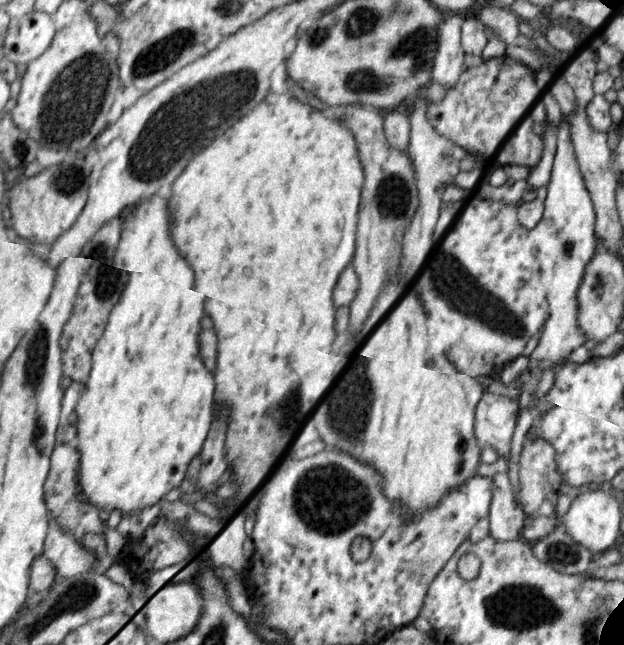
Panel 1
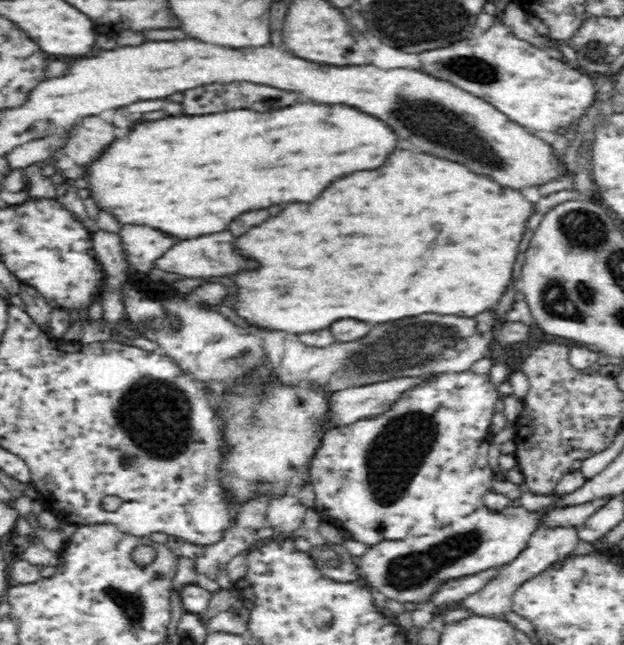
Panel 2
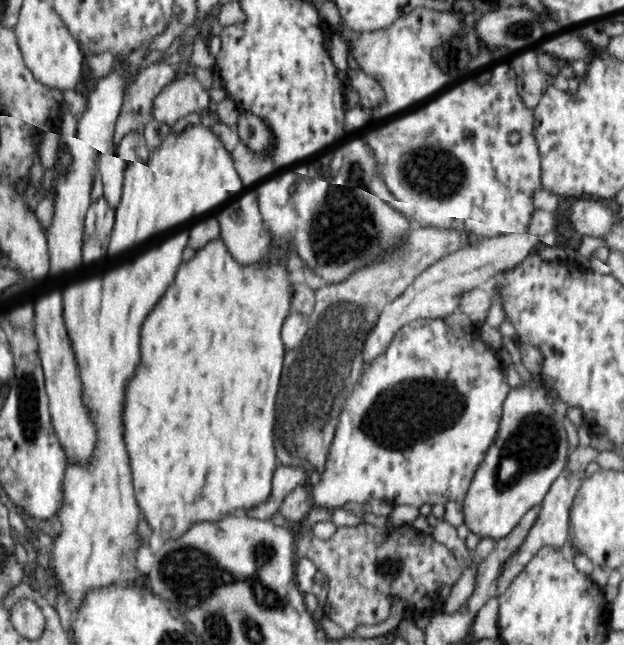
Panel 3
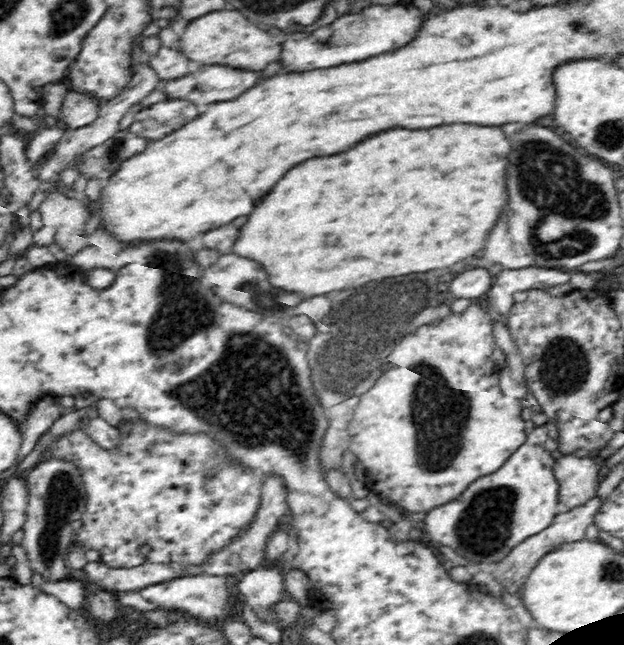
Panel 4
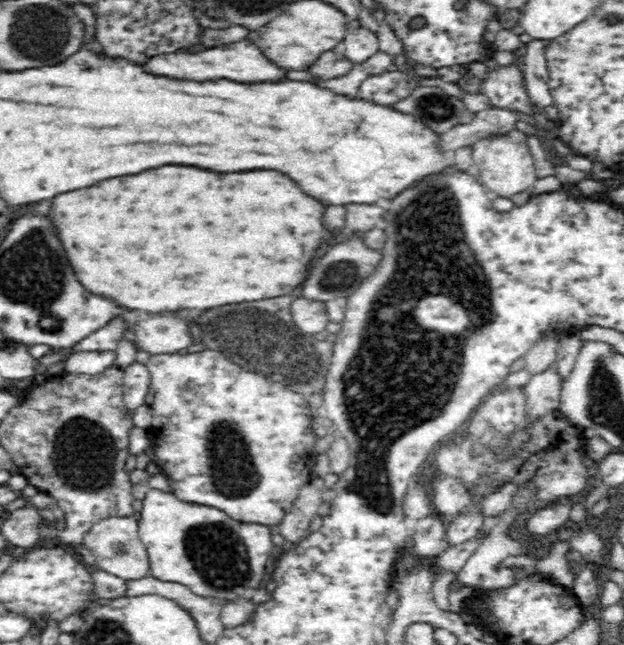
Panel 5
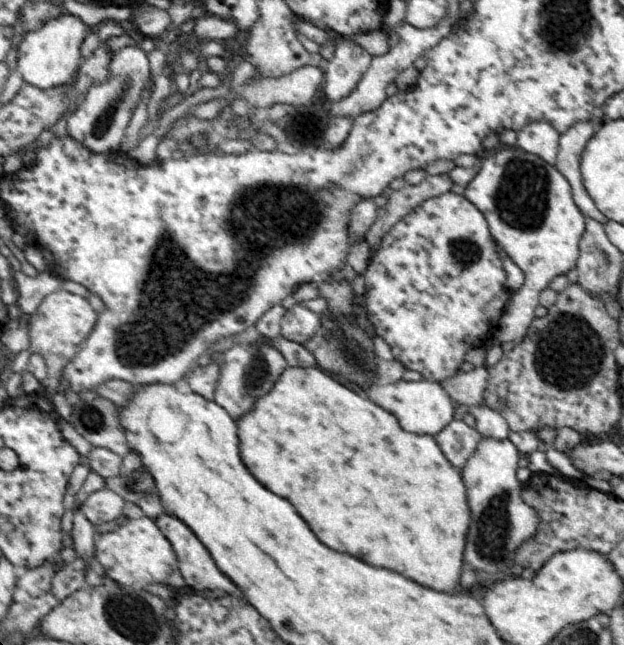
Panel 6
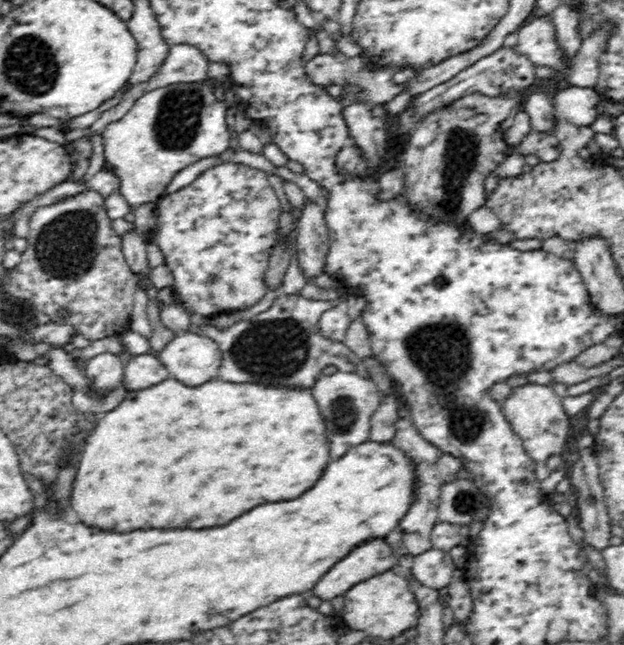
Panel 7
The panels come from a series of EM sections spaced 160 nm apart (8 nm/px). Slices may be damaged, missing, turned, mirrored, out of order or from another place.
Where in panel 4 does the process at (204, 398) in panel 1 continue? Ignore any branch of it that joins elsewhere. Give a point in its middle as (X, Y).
(485, 66)

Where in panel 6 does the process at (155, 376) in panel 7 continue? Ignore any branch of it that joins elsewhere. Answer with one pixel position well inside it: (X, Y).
(460, 440)

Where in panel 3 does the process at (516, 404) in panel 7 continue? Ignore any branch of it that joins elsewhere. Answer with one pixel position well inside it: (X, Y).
(185, 93)

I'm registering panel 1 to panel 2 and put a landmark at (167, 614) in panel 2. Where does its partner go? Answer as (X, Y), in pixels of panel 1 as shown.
(528, 566)

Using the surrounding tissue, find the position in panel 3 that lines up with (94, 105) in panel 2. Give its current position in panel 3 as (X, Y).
(131, 93)

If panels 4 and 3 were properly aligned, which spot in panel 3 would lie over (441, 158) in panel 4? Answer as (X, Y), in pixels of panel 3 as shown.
(166, 478)

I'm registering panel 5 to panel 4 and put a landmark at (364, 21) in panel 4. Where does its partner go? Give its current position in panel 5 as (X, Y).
(166, 55)

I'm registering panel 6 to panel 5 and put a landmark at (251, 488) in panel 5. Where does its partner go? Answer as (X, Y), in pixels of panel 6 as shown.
(461, 231)

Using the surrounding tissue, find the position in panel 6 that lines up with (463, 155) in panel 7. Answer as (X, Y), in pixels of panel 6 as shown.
(238, 110)

